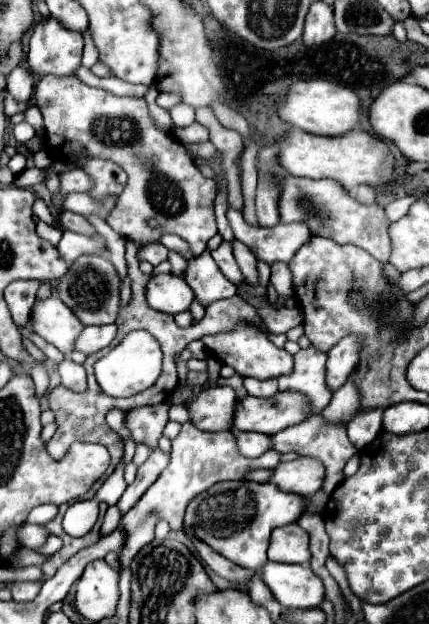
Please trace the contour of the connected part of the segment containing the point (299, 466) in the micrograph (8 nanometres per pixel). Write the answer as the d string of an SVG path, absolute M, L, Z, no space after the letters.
M298 457L294 461L280 463L268 483L274 483L286 493L308 495L316 493L324 481L324 465L312 457Z

